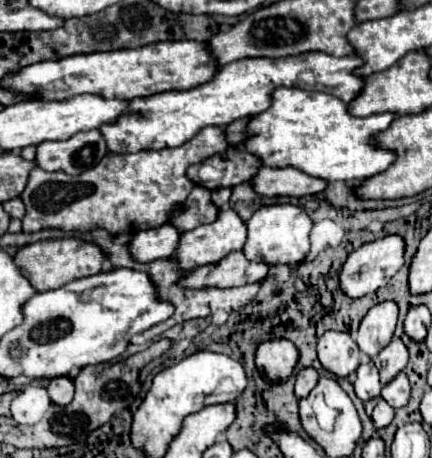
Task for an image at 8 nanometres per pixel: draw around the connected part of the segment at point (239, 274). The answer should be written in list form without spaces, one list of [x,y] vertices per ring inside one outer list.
[[[234,251],[220,259],[218,263],[202,265],[184,273],[178,279],[178,285],[184,289],[206,289],[206,287],[240,287],[248,283],[262,281],[270,265],[248,261],[242,251]]]

